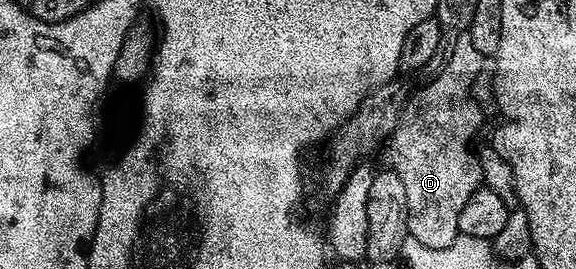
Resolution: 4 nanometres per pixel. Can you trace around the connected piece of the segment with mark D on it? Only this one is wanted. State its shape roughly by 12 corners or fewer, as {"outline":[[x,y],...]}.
{"outline":[[466,33],[387,140],[408,238],[447,249],[482,186]]}

